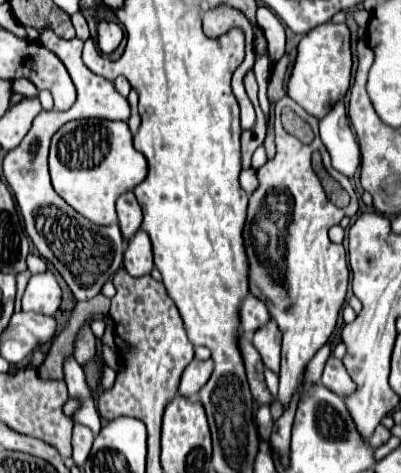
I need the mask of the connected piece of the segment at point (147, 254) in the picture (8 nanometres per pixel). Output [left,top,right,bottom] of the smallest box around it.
[124,230,152,276]

